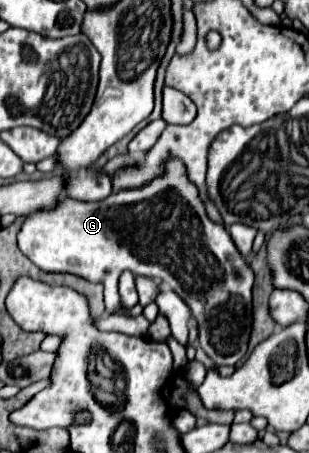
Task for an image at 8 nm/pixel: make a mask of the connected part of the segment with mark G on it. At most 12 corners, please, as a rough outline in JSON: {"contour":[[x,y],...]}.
{"contour":[[186,165],[28,215],[46,273],[126,269],[190,307],[218,367],[248,351],[254,271]]}

